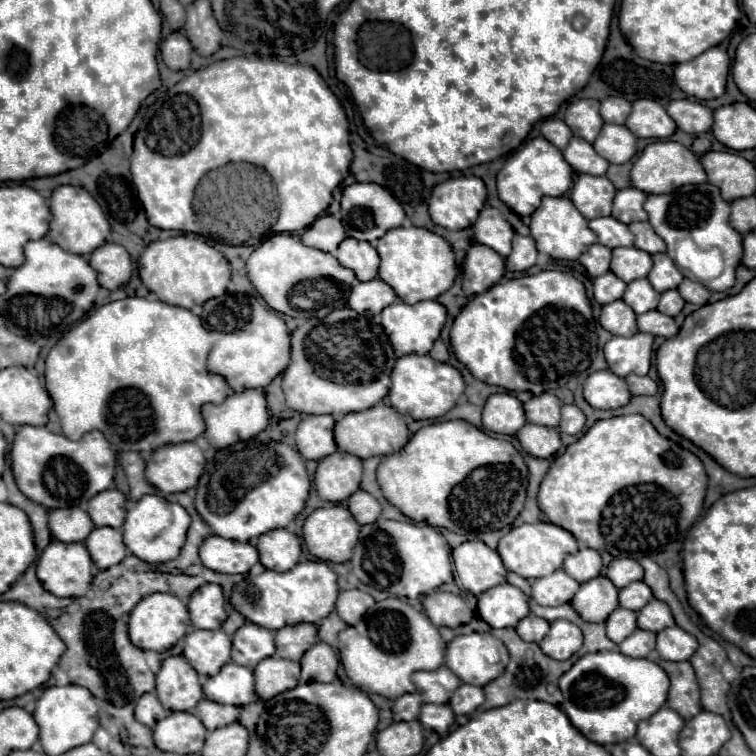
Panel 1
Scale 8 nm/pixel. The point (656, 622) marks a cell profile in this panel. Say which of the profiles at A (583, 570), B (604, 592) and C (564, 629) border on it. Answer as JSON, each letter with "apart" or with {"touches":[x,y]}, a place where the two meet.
{"A":"apart","B":"apart","C":"apart"}

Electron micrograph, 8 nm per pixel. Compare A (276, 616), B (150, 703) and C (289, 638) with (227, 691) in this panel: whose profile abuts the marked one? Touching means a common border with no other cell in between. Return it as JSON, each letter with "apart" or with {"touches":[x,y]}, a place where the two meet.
{"A":"apart","B":"apart","C":"apart"}

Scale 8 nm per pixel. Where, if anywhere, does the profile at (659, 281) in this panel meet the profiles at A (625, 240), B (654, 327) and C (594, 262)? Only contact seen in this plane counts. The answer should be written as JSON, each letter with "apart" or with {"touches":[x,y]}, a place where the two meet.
{"A":"apart","B":"apart","C":"apart"}

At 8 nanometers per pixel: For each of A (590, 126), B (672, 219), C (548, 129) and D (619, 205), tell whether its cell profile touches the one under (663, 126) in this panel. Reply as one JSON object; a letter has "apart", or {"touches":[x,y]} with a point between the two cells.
{"A":"apart","B":"apart","C":"apart","D":"apart"}

